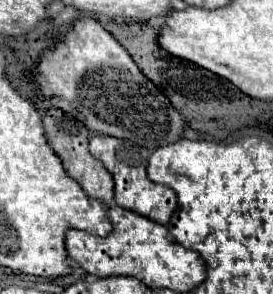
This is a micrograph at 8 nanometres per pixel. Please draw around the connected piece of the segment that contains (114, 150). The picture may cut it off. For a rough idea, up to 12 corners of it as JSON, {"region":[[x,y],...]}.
{"region":[[114,136],[90,152],[114,176],[118,206],[168,224],[176,194],[146,176],[150,150]]}

